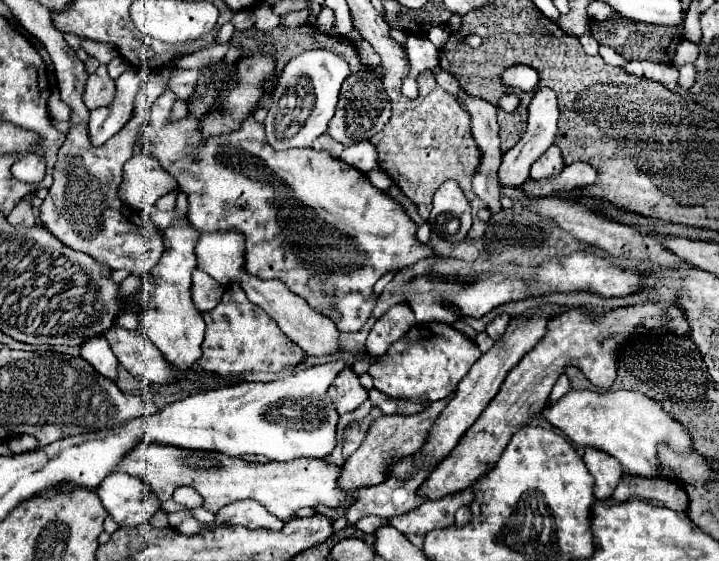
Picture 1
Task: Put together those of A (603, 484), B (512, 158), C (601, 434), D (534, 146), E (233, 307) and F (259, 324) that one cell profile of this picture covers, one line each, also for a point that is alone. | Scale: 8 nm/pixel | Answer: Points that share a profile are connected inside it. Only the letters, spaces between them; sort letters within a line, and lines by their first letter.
A
B D
C
E F

